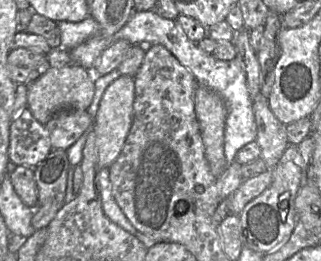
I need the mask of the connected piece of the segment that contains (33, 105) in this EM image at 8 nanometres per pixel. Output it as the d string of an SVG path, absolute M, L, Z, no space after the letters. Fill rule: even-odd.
M69 64L59 68L50 68L45 74L39 76L29 84L27 107L34 118L46 125L50 118L62 109L87 110L95 92L95 75L76 64Z

